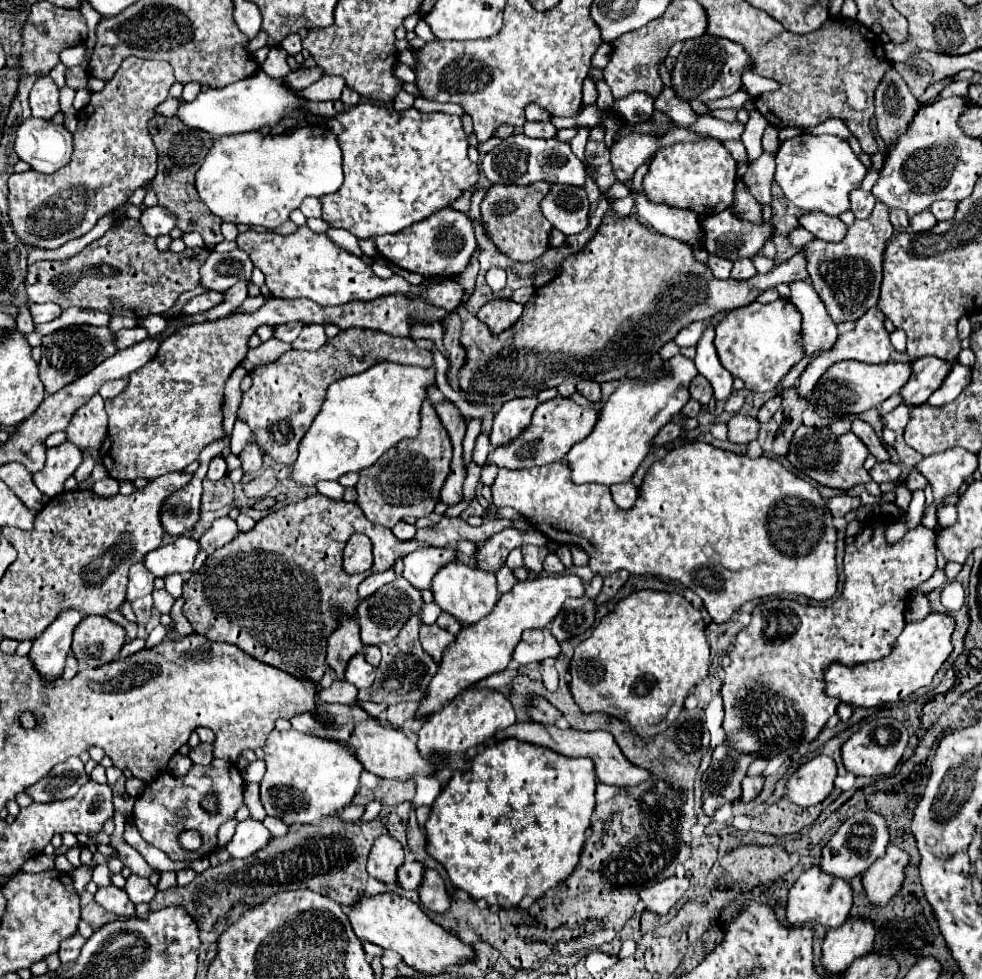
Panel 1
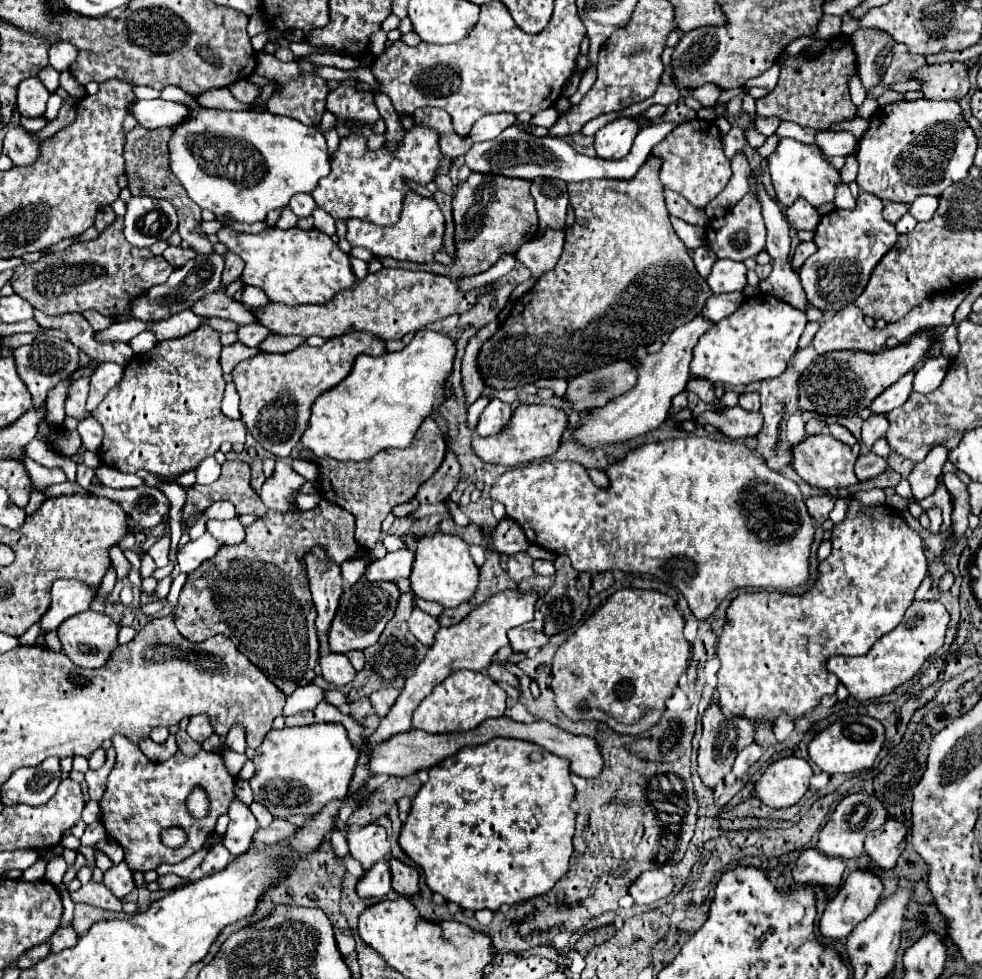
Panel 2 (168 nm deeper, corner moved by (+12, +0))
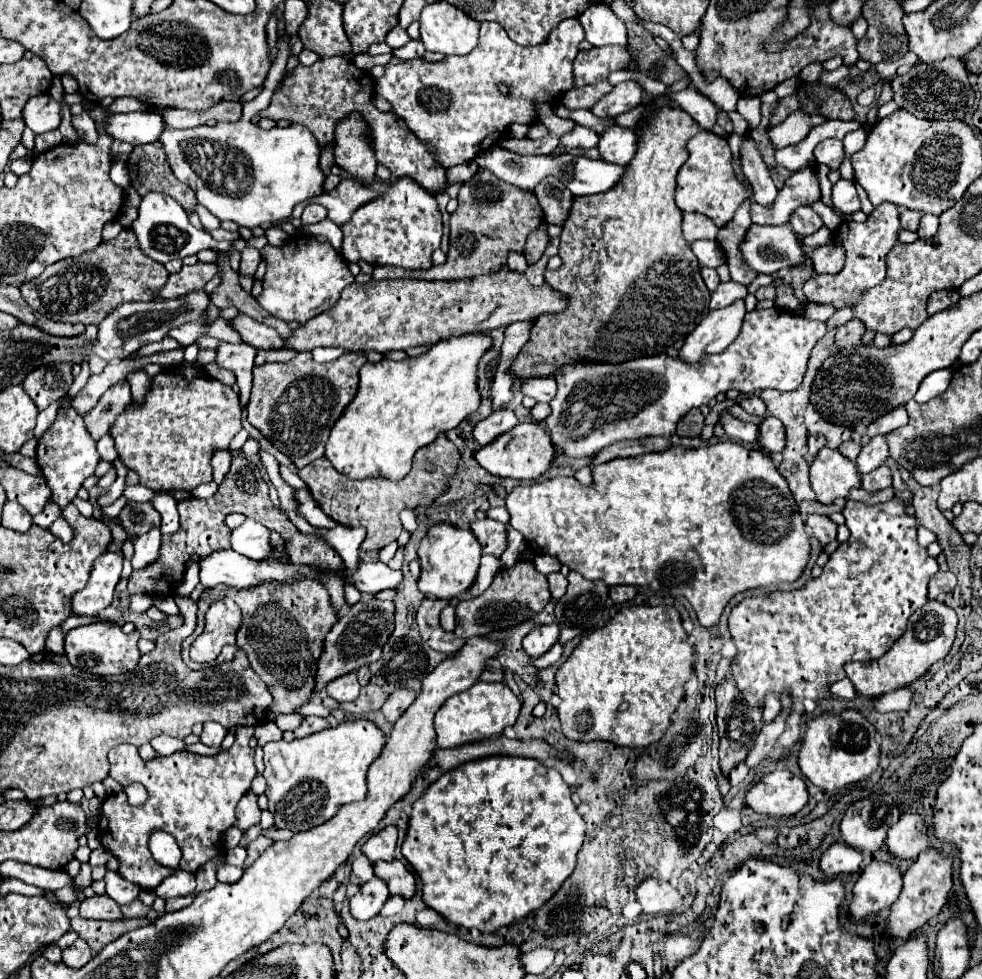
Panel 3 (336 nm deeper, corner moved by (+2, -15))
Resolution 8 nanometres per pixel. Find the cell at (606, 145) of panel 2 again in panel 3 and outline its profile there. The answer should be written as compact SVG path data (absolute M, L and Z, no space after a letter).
M614 126L600 136L598 150L602 160L618 164L618 166L626 166L638 150L638 136L630 128Z

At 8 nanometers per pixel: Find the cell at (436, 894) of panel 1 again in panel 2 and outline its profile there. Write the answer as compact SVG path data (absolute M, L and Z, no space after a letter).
M388 859L390 863L390 873L392 873L392 889L400 895L406 895L406 897L412 897L418 893L418 871L410 865L404 865L402 861L398 859Z

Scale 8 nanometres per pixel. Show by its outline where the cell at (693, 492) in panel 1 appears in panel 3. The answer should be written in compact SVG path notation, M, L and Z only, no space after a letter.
M718 442L708 448L682 448L672 446L666 452L658 454L642 454L634 458L616 458L606 464L598 464L592 468L594 486L584 486L576 478L552 478L540 484L532 486L518 486L514 488L506 498L506 510L510 512L510 526L516 528L526 544L534 550L534 554L550 554L560 560L560 564L566 564L570 570L582 574L586 580L602 580L608 586L616 584L630 584L630 586L648 586L654 592L670 592L672 596L684 596L694 612L698 614L698 622L704 628L710 628L718 624L722 610L726 604L740 592L762 588L762 586L776 586L776 584L792 584L796 582L810 560L810 534L806 532L806 524L800 516L800 508L788 488L788 482L780 476L776 466L770 462L768 454L762 454L762 450L748 450L740 446L738 442Z

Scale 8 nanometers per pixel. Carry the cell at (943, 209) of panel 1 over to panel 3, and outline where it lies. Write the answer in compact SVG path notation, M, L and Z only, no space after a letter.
M924 214L922 216L922 222L920 222L920 228L918 228L918 236L920 238L930 238L930 236L934 236L938 232L938 226L940 226L938 216Z

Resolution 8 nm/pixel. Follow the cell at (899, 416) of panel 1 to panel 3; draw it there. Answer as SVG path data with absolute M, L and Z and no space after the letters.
M874 436L866 446L862 446L860 456L856 458L856 466L860 474L868 474L880 468L888 460L888 442L884 436Z

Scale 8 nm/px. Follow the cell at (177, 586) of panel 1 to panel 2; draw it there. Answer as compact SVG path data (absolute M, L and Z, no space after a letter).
M164 529L162 537L148 550L149 555L154 559L156 567L162 568L169 563L169 550L171 543L170 532Z

